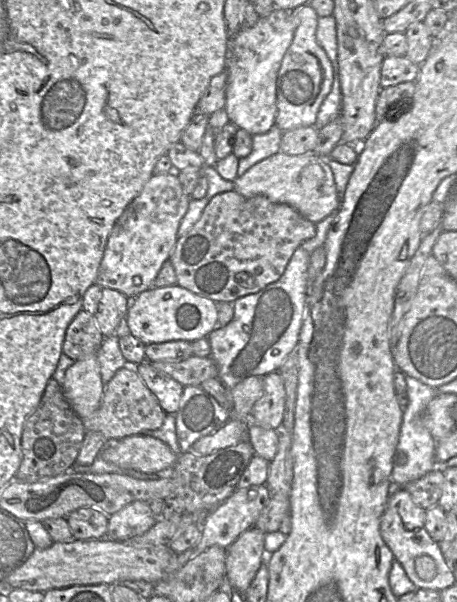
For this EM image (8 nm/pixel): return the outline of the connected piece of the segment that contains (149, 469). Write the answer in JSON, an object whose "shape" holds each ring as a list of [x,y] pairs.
{"shape":[[[142,434],[108,442],[100,452],[100,457],[121,468],[147,474],[169,471],[178,459],[166,443]]]}

